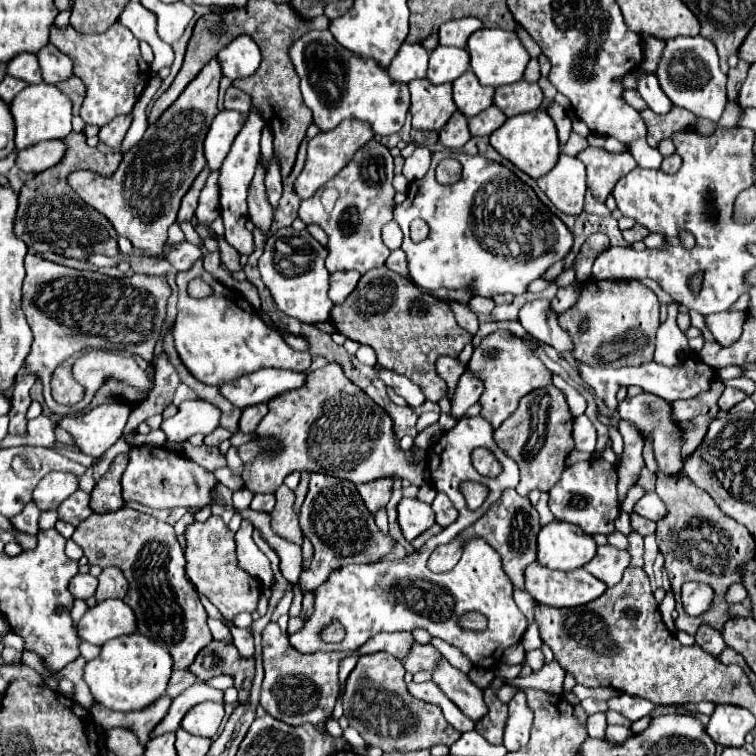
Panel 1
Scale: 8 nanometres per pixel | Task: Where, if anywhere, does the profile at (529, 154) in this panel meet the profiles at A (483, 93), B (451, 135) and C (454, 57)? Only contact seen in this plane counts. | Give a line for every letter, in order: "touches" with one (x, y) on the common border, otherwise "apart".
A: apart
B: apart
C: apart

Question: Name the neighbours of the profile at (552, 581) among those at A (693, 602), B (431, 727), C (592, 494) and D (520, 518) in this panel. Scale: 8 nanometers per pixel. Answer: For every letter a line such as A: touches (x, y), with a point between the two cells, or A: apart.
A: apart
B: apart
C: apart
D: touches (524, 571)

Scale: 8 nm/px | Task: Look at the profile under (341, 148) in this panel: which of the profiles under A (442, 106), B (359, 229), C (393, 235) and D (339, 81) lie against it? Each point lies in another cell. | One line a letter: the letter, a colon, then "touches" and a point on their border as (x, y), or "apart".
A: apart
B: touches (340, 169)
C: apart
D: touches (352, 118)

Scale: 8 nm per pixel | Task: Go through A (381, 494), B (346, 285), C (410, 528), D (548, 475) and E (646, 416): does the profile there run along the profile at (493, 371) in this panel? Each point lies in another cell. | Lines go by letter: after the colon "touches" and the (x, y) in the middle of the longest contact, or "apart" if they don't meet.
A: apart
B: apart
C: apart
D: touches (518, 403)
E: apart

